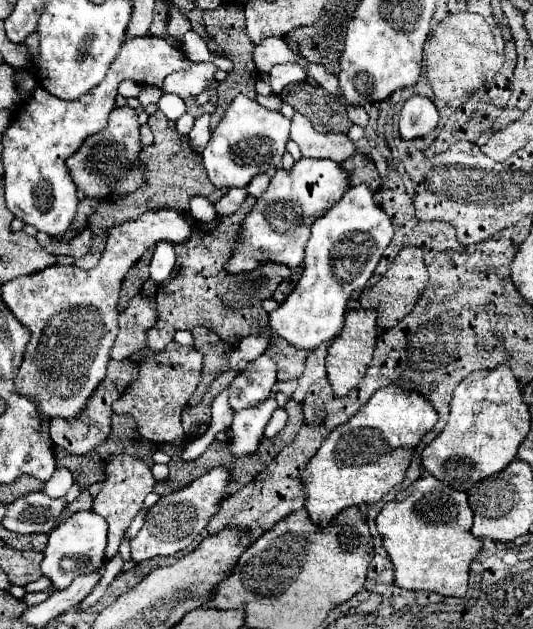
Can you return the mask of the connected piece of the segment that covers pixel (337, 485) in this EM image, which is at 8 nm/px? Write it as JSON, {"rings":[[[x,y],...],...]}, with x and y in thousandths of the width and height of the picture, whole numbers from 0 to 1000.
{"rings":[[[741,614],[704,623],[655,671],[632,677],[610,696],[595,722],[576,734],[565,763],[572,773],[572,811],[587,833],[614,836],[640,811],[704,801],[752,769],[779,709],[816,671],[820,655],[782,623],[756,623]]]}

